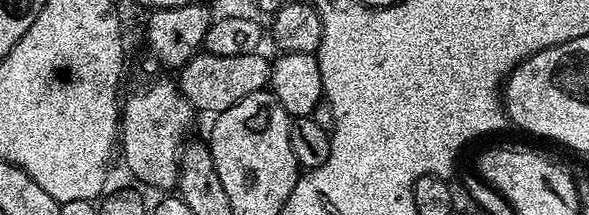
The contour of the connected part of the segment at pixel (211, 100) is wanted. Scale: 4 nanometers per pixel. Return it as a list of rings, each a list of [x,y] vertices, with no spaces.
[[[251,52],[238,54],[238,58],[218,58],[207,54],[197,54],[184,63],[178,72],[178,87],[181,94],[192,103],[197,113],[225,112],[234,102],[242,102],[246,94],[263,92],[270,84],[270,60],[264,54]]]

